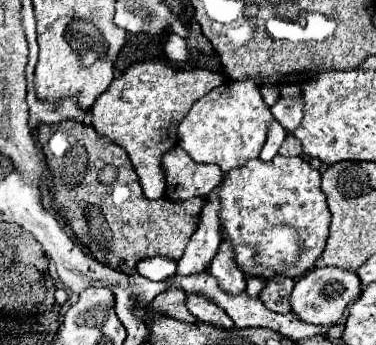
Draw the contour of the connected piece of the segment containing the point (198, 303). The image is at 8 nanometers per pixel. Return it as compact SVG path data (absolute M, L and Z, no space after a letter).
M200 295L188 297L188 311L202 323L216 325L220 329L232 329L234 327L232 319L218 305L208 301L206 297L200 297Z

